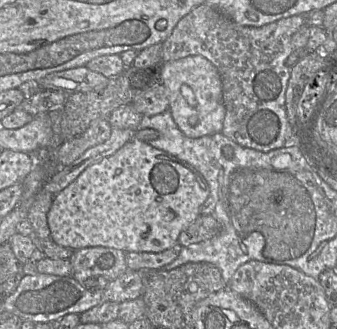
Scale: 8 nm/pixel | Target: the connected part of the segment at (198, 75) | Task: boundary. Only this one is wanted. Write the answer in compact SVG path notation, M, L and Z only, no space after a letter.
M201 55L188 56L176 61L162 62L160 69L160 84L162 84L169 100L169 111L181 132L189 138L200 138L221 133L225 117L225 106L222 94L222 81L217 68Z

